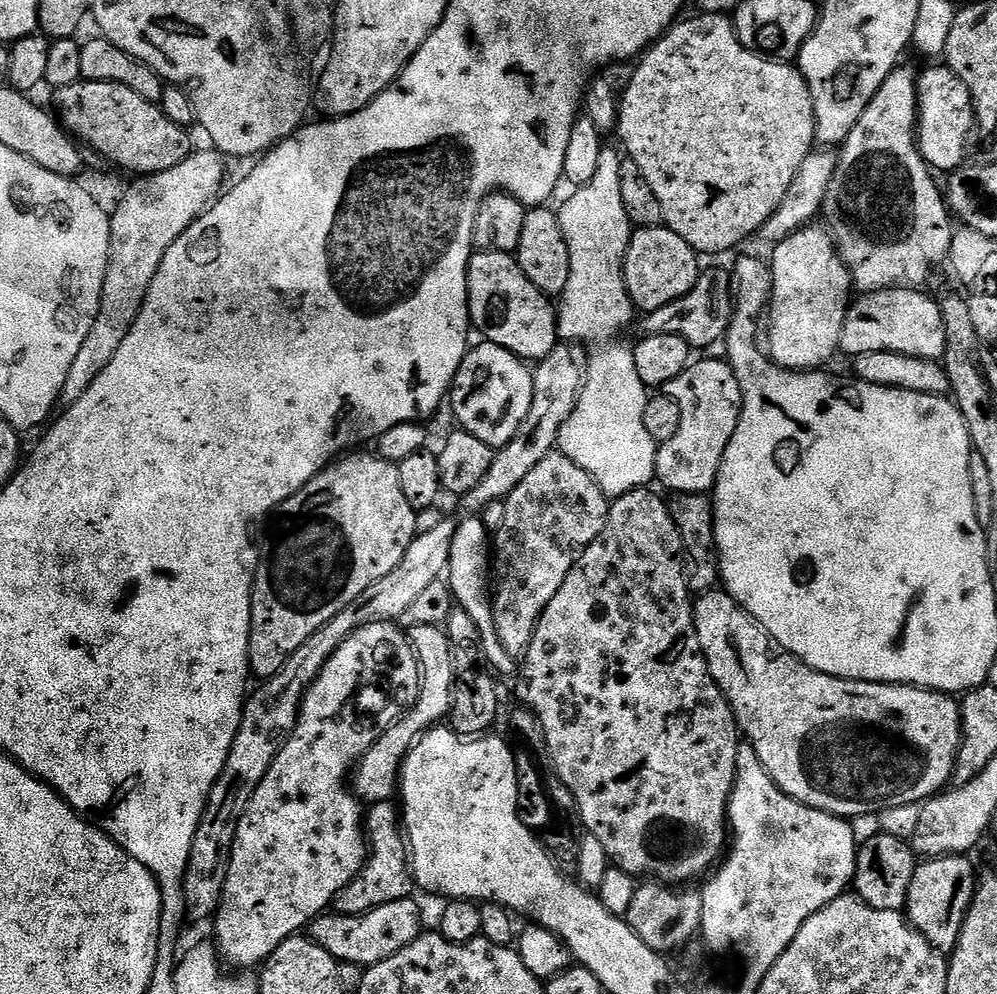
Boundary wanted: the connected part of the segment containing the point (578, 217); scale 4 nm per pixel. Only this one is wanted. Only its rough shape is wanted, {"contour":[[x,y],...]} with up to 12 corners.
{"contour":[[622,156],[558,208],[564,342],[608,344],[634,315]]}

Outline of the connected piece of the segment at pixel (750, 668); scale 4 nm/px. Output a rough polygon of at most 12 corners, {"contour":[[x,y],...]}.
{"contour":[[729,592],[700,653],[769,778],[851,818],[949,787],[949,693],[816,672]]}

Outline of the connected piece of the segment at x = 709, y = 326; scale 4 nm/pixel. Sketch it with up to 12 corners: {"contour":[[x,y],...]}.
{"contour":[[712,268],[680,300],[647,313],[644,332],[689,349],[725,339],[732,277]]}

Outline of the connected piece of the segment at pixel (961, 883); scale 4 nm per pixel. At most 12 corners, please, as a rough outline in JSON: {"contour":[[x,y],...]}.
{"contour":[[964,854],[921,859],[906,919],[941,954],[956,949],[976,893]]}

